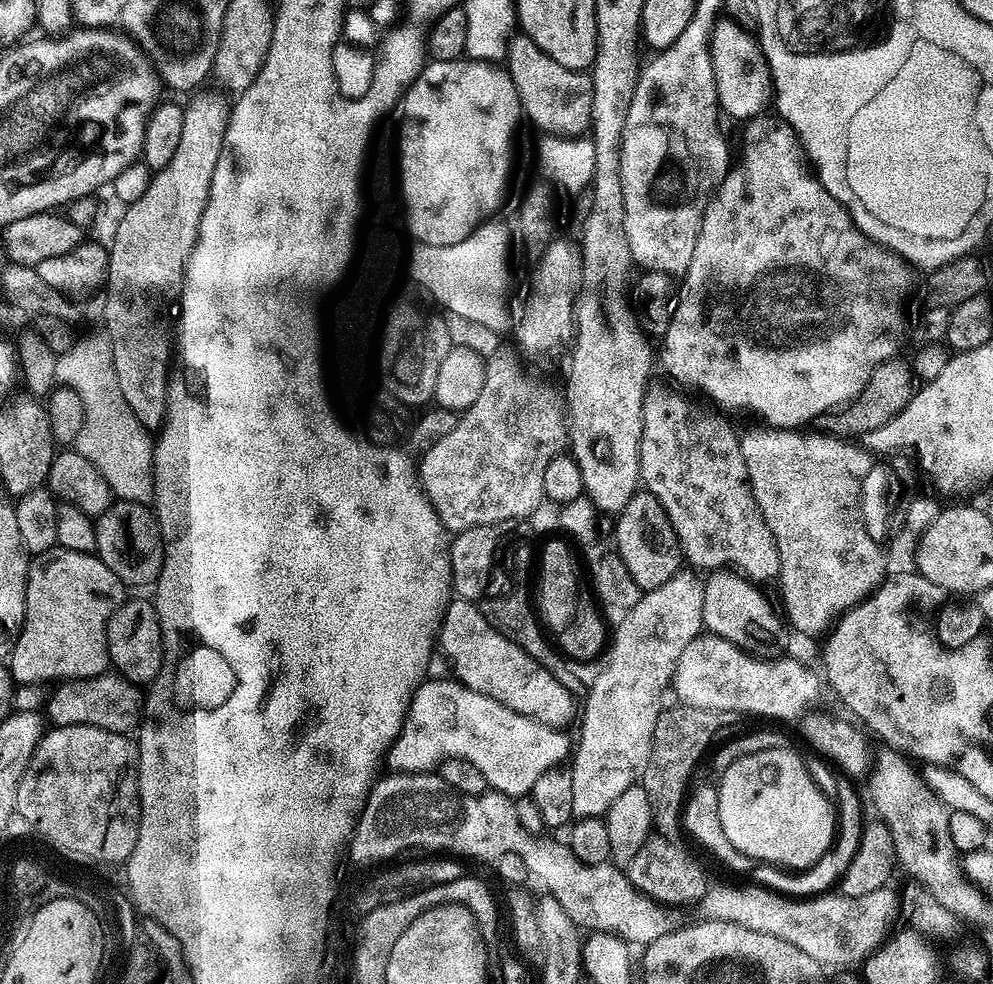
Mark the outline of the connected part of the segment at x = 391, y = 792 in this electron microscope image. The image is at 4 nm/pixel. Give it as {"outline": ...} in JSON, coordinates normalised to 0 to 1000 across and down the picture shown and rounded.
{"outline":[[[435,785],[390,788],[384,788],[372,801],[371,813],[354,842],[355,869],[369,880],[410,862],[432,862],[435,868],[451,866],[447,868],[491,876],[506,872],[506,868],[522,868],[530,876],[533,891],[566,919],[583,944],[619,947],[636,961],[651,961],[677,946],[679,936],[673,932],[674,926],[648,911],[619,877],[588,878],[571,857],[534,849],[522,831],[517,810],[494,803],[485,809],[467,809]]]}

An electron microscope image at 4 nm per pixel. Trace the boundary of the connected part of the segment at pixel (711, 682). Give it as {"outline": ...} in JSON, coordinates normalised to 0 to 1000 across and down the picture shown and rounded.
{"outline":[[[706,644],[687,661],[687,669],[681,678],[679,688],[679,703],[681,699],[682,712],[686,716],[695,718],[714,718],[715,722],[745,726],[754,724],[757,728],[774,728],[777,732],[805,733],[819,723],[818,720],[826,711],[826,695],[828,699],[828,687],[825,682],[813,679],[810,675],[783,675],[788,673],[759,673],[753,675],[759,669],[754,663],[746,662],[745,671],[749,675],[737,675],[737,665],[742,659],[737,652],[727,647],[716,644]]]}

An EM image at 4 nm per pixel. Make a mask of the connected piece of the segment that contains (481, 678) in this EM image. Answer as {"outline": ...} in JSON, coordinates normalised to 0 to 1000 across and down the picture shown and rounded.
{"outline":[[[462,608],[452,609],[451,619],[443,631],[441,659],[447,662],[448,669],[455,674],[454,686],[462,694],[497,709],[522,726],[563,741],[572,738],[568,736],[575,734],[579,724],[581,727],[582,715],[576,704],[526,657],[495,638],[484,624],[482,613]]]}

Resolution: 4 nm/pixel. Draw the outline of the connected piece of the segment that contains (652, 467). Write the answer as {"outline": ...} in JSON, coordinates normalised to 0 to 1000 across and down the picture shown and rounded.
{"outline":[[[669,398],[666,402],[650,401],[649,403],[649,428],[647,429],[647,445],[645,446],[645,486],[648,495],[667,510],[667,518],[671,518],[671,526],[675,526],[675,535],[679,535],[679,543],[685,552],[685,559],[690,570],[693,569],[698,578],[713,577],[712,579],[736,579],[742,585],[748,585],[762,595],[769,596],[772,589],[780,590],[785,583],[785,568],[783,567],[783,555],[779,551],[779,543],[775,543],[775,535],[767,526],[767,518],[759,506],[756,494],[753,493],[751,482],[751,470],[747,465],[745,456],[745,443],[725,423],[716,423],[705,415]]]}

